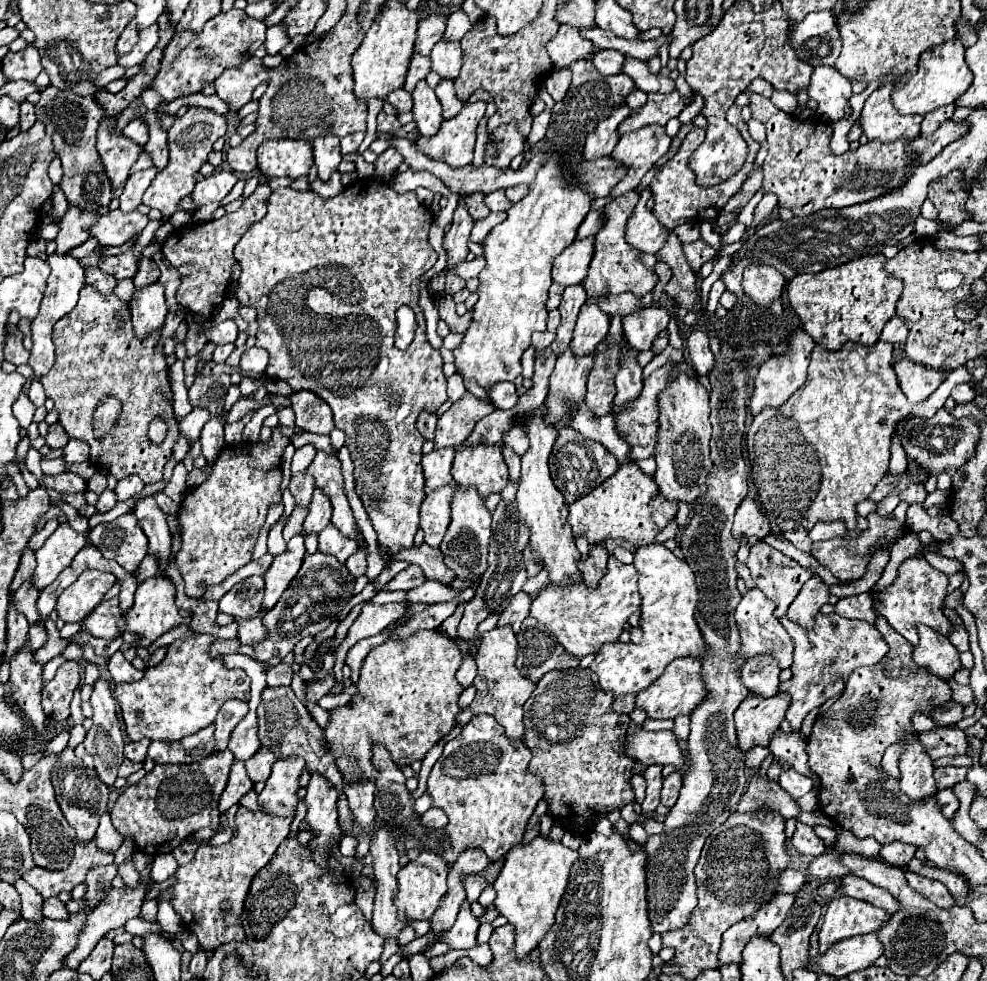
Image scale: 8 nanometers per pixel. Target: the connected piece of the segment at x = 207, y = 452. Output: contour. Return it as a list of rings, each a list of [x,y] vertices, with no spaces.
[[[213,416],[207,426],[203,428],[201,432],[201,446],[203,446],[203,456],[207,460],[207,464],[213,464],[219,450],[225,446],[225,440],[223,440],[223,422],[219,416]]]

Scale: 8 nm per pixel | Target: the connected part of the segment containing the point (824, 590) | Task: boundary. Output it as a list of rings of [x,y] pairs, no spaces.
[[[813,576],[803,586],[803,590],[797,594],[795,602],[789,606],[787,618],[797,622],[797,624],[801,624],[801,626],[811,628],[813,626],[813,618],[819,612],[819,608],[829,602],[829,596],[831,596],[829,588],[831,586],[825,584],[819,576]]]

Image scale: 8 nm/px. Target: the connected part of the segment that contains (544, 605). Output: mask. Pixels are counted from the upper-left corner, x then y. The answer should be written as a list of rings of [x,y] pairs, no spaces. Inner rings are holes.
[[[611,556],[607,562],[607,572],[599,580],[597,588],[591,590],[581,578],[569,578],[561,584],[549,584],[533,598],[529,616],[545,624],[569,654],[583,658],[589,652],[597,652],[605,642],[617,640],[627,618],[639,612],[641,602],[637,580],[639,572],[633,564],[623,564],[615,556]]]

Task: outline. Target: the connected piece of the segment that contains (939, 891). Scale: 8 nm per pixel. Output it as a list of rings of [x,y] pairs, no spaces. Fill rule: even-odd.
[[[907,872],[905,876],[907,876],[907,884],[909,884],[913,890],[921,892],[925,898],[929,898],[935,906],[939,906],[939,908],[953,906],[955,900],[953,900],[953,896],[949,894],[949,890],[947,890],[941,882],[929,880],[929,878],[925,878],[925,876],[917,874],[917,872]]]

